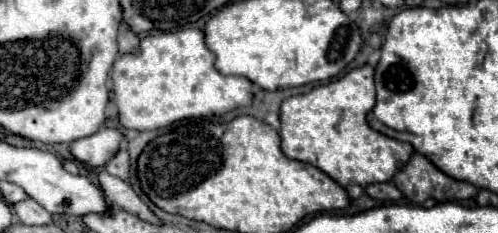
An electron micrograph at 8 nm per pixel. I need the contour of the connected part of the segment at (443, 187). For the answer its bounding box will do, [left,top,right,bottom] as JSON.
[391,154,477,204]

